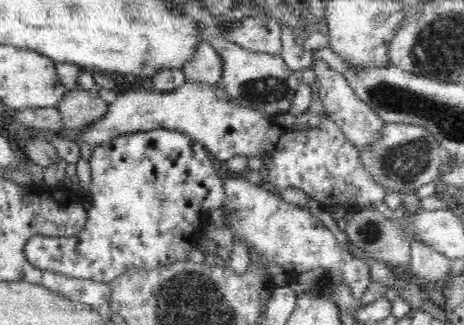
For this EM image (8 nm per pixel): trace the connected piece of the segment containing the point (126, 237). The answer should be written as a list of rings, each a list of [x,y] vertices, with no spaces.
[[[151,129],[122,134],[93,149],[90,202],[83,229],[70,237],[31,237],[25,252],[28,261],[40,269],[68,277],[105,284],[128,268],[154,269],[172,262],[189,260],[190,251],[203,241],[202,231],[222,208],[226,199],[217,163],[205,147],[185,133],[171,129]]]

